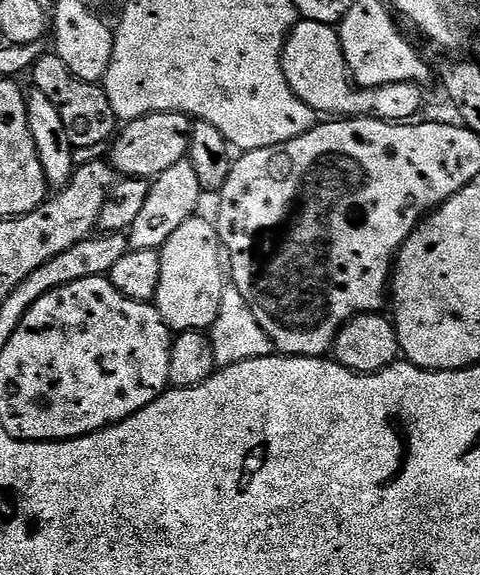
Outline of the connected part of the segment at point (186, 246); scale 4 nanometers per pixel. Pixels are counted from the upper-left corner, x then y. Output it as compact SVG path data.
M203 215L191 217L158 251L162 259L162 279L158 279L155 307L173 334L211 330L222 307L226 275L222 271L220 233Z

